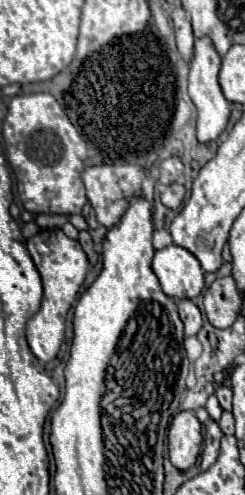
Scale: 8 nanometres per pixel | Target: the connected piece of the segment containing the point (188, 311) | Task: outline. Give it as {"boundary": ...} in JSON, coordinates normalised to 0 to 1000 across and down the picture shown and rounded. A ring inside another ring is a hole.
{"boundary":[[[722,604],[714,608],[731,620],[731,640],[755,657],[755,677],[804,677],[804,669],[820,665],[820,628],[812,620],[780,608],[780,604]]]}

